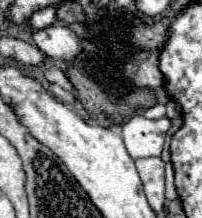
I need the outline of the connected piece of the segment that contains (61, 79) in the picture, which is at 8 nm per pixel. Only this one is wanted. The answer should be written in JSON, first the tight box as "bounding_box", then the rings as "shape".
{"bounding_box":[44,67,70,89],"shape":[[[50,67],[50,69],[46,69],[44,77],[46,77],[48,83],[56,83],[56,85],[60,85],[60,87],[64,87],[64,89],[70,89],[70,81],[68,81],[68,77],[66,77],[64,71],[58,69],[58,67]]]}

